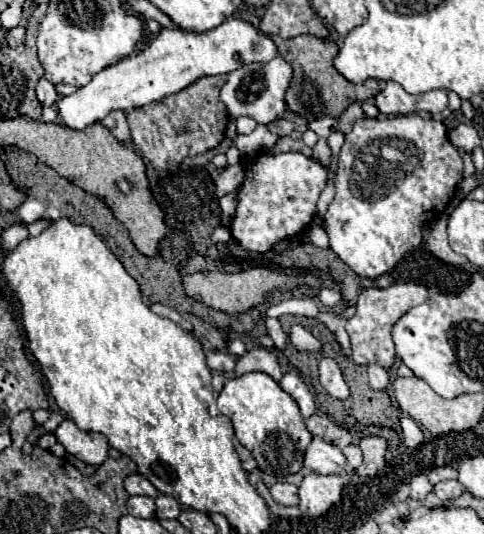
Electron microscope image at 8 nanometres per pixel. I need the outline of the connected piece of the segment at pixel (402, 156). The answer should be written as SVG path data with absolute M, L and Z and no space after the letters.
M419 114L398 115L387 120L361 118L345 136L335 172L335 198L325 214L325 230L331 250L359 276L377 278L395 268L405 252L423 240L423 224L441 216L463 178L463 160L447 138L443 122Z

